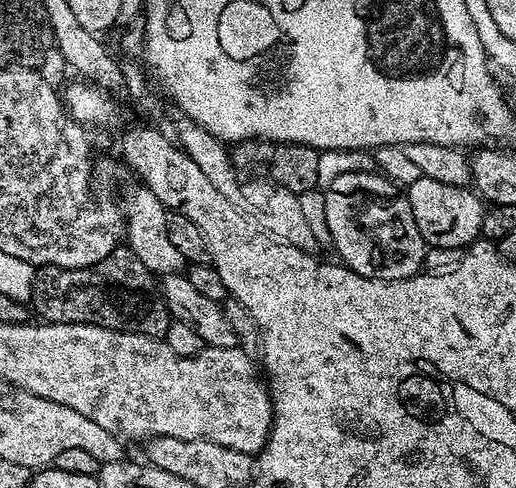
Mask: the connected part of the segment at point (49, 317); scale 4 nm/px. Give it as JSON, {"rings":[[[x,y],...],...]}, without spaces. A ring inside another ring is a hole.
{"rings":[[[117,246],[102,262],[85,268],[59,268],[53,264],[37,267],[30,308],[41,321],[50,324],[93,324],[157,338],[164,337],[173,322],[158,291],[157,277],[127,246]]]}

